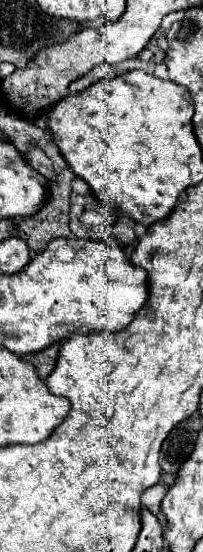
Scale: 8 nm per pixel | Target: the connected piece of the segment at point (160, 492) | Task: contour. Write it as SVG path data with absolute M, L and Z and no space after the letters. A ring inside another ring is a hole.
M154 485L154 487L150 487L146 493L144 493L144 497L142 497L142 507L146 507L158 521L160 521L160 525L162 527L166 527L166 521L164 521L164 515L162 515L162 511L160 511L160 501L162 501L162 497L164 497L164 493L166 493L166 485Z

